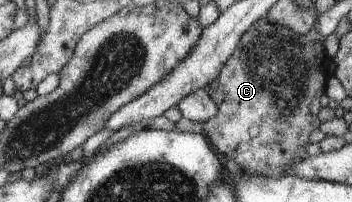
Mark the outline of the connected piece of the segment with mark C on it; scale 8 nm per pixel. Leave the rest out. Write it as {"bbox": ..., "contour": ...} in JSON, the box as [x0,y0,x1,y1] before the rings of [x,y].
{"bbox":[203,19,328,178],"contour":[[[261,19],[254,24],[240,40],[235,54],[225,63],[217,80],[204,89],[217,105],[217,114],[203,123],[203,132],[213,141],[220,157],[234,159],[241,171],[271,178],[287,175],[293,162],[308,158],[306,148],[309,136],[314,129],[320,127],[318,112],[320,99],[326,91],[328,83],[327,63],[324,39],[313,29],[301,35],[289,31],[279,31],[279,25]]]}

